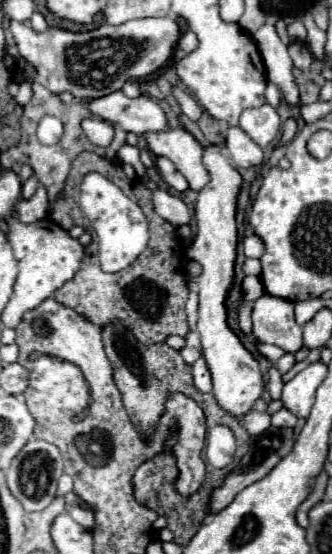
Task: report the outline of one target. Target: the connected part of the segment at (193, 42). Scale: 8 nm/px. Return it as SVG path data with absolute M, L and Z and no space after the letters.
M187 30L183 36L181 36L181 40L179 40L179 44L177 44L183 52L193 52L197 46L199 46L199 40L197 40L197 36L191 32L191 30Z

